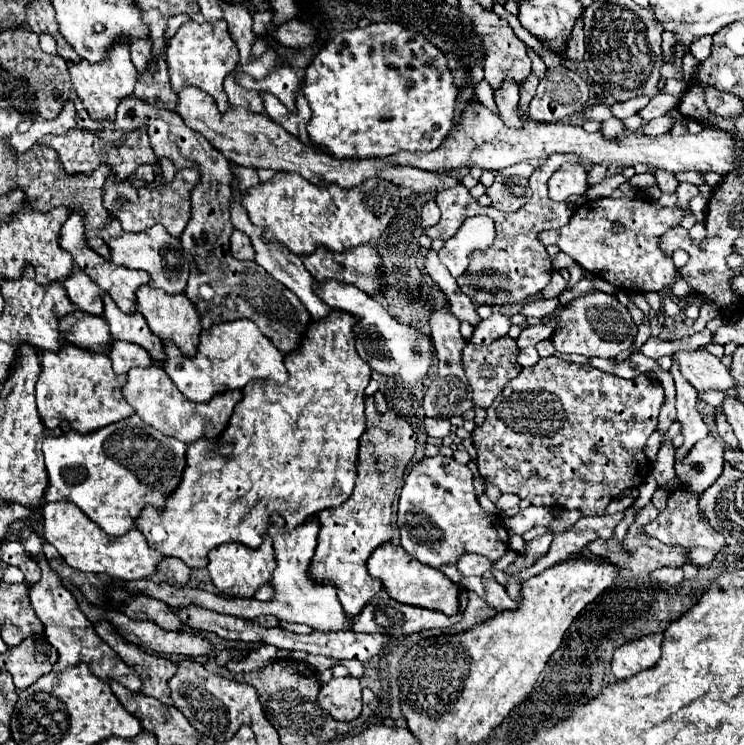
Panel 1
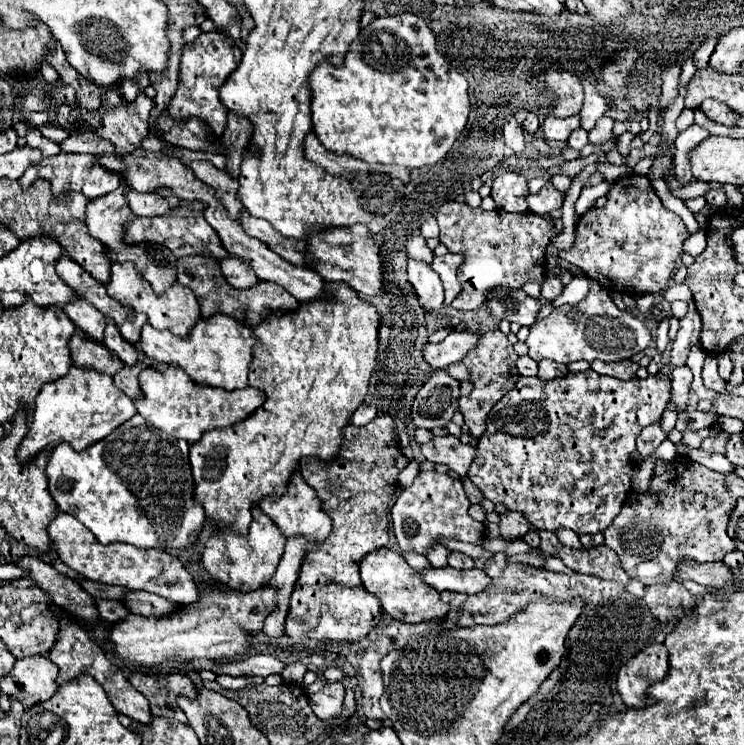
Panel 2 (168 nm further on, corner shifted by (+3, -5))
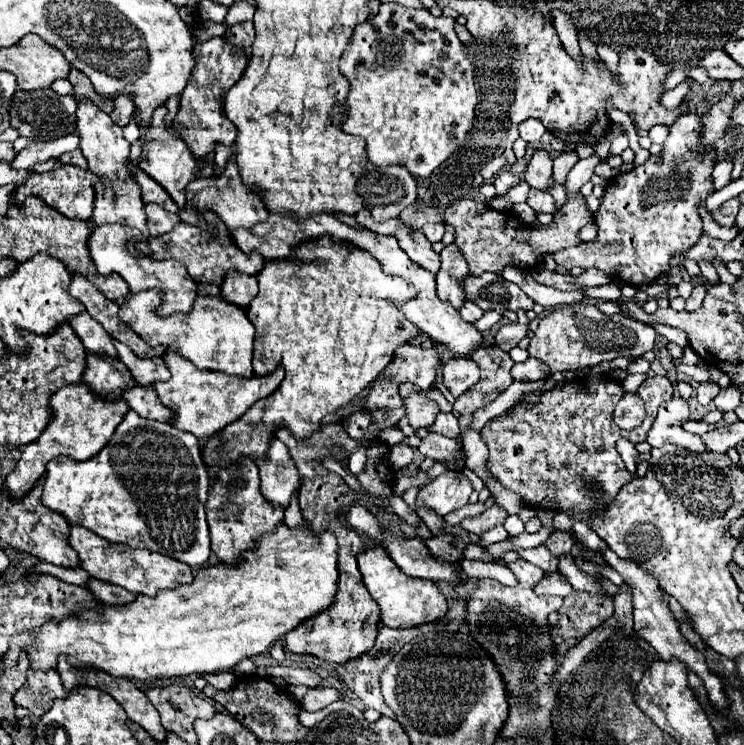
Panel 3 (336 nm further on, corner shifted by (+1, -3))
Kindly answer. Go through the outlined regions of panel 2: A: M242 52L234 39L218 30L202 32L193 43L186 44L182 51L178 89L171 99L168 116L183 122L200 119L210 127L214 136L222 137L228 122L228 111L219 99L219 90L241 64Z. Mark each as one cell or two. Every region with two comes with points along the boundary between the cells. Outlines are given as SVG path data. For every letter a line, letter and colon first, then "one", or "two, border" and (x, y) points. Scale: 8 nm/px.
A: one

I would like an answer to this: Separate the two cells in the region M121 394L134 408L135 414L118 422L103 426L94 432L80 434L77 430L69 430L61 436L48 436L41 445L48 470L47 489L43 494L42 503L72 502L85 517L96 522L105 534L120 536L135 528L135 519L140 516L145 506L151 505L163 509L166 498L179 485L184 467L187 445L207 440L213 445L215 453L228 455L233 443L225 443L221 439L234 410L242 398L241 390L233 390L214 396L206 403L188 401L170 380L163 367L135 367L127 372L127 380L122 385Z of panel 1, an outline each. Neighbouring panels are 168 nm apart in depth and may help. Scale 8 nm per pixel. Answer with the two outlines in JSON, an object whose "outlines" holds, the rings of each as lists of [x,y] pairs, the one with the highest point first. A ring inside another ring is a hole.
{"outlines":[[[[151,365],[129,370],[127,380],[122,385],[121,394],[145,424],[153,426],[167,436],[172,436],[186,445],[207,440],[213,445],[215,453],[221,455],[228,455],[233,448],[233,443],[225,443],[221,436],[224,430],[228,429],[231,416],[242,398],[241,390],[228,391],[214,396],[206,403],[191,402],[180,393],[162,366]]],[[[135,413],[94,432],[80,434],[77,430],[69,430],[61,436],[48,436],[42,442],[41,450],[48,470],[47,489],[41,502],[72,502],[82,510],[85,517],[96,522],[105,534],[115,537],[127,534],[129,530],[135,528],[135,519],[140,516],[142,510],[145,510],[145,506],[163,509],[166,498],[175,490],[182,478],[186,467],[187,445],[145,424]]]]}

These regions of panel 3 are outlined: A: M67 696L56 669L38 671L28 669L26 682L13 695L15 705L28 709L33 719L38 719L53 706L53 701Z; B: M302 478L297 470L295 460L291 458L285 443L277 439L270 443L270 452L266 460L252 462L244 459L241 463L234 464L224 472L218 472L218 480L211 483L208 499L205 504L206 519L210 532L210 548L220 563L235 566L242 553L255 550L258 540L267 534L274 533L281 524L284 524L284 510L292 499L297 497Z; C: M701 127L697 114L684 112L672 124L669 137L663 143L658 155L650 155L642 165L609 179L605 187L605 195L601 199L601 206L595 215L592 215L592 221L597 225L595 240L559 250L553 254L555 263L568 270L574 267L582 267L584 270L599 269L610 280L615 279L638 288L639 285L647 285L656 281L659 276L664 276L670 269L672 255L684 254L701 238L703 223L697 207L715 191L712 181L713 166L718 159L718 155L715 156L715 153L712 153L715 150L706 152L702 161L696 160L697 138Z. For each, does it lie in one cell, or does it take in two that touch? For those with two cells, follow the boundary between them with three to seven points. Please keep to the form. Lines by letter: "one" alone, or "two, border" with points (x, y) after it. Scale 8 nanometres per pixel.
A: one
B: two, border (257, 462), (260, 493), (270, 504), (283, 510)
C: one

